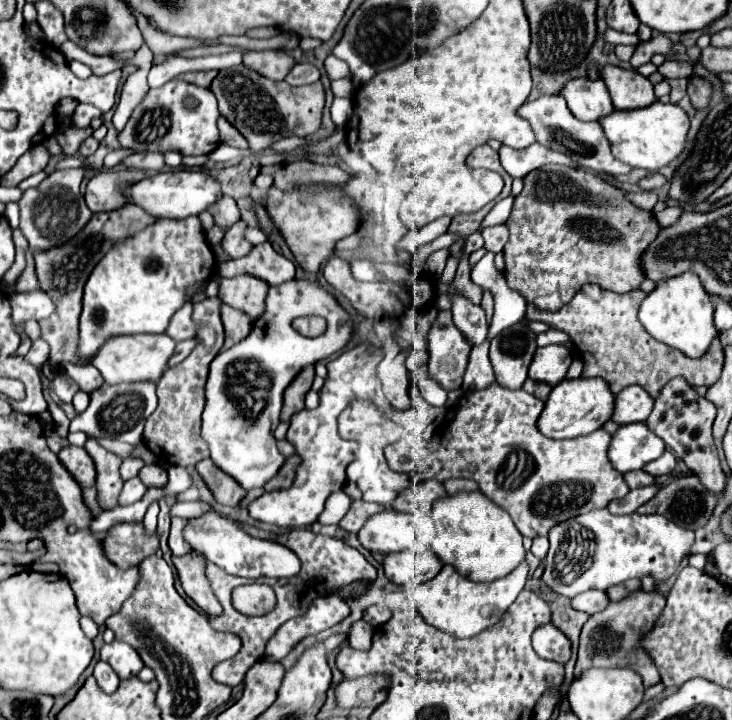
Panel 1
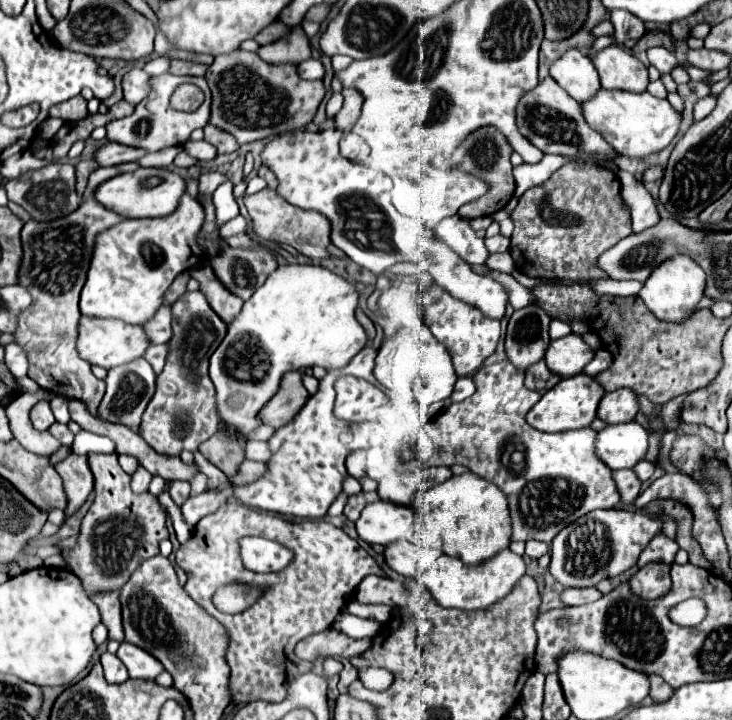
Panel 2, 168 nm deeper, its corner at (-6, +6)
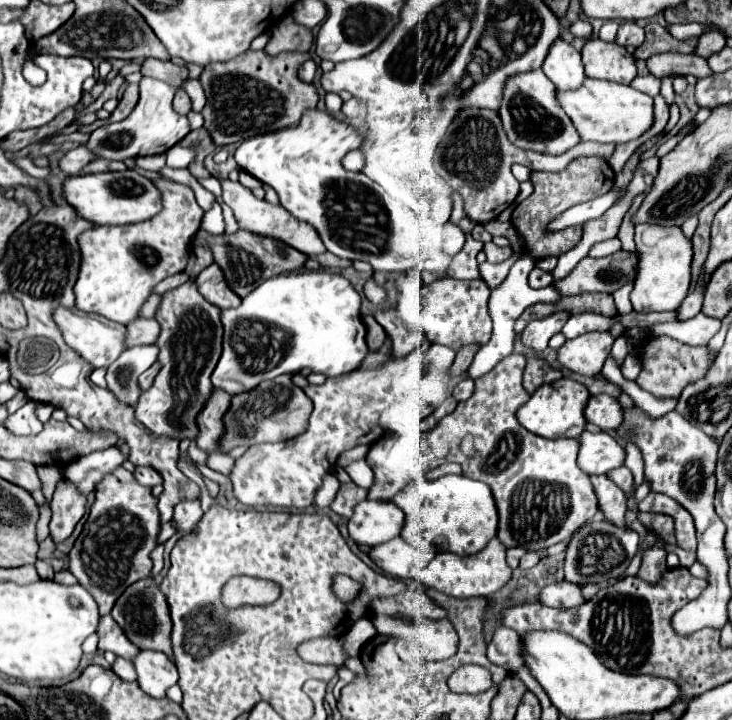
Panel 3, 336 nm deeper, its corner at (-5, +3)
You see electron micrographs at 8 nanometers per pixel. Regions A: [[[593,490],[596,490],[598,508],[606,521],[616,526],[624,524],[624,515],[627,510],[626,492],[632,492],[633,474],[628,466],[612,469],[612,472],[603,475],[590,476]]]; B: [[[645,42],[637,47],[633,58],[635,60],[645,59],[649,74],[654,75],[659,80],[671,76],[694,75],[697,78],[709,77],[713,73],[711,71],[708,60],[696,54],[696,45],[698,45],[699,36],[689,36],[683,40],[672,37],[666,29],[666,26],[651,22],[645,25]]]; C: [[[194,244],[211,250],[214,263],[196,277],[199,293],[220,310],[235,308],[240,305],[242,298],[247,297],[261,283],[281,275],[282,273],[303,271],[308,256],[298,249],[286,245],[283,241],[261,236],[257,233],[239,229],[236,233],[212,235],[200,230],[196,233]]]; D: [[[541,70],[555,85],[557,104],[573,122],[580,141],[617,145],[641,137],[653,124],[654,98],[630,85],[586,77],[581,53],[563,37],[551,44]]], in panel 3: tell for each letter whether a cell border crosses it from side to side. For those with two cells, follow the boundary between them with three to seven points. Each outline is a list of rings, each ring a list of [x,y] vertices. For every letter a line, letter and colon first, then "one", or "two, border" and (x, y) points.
A: two, border (606, 474), (610, 480), (625, 492)
B: two, border (695, 54), (666, 51), (653, 54), (646, 60)
C: two, border (214, 263), (222, 270), (228, 286), (242, 297)
D: two, border (586, 78), (576, 88), (556, 89)

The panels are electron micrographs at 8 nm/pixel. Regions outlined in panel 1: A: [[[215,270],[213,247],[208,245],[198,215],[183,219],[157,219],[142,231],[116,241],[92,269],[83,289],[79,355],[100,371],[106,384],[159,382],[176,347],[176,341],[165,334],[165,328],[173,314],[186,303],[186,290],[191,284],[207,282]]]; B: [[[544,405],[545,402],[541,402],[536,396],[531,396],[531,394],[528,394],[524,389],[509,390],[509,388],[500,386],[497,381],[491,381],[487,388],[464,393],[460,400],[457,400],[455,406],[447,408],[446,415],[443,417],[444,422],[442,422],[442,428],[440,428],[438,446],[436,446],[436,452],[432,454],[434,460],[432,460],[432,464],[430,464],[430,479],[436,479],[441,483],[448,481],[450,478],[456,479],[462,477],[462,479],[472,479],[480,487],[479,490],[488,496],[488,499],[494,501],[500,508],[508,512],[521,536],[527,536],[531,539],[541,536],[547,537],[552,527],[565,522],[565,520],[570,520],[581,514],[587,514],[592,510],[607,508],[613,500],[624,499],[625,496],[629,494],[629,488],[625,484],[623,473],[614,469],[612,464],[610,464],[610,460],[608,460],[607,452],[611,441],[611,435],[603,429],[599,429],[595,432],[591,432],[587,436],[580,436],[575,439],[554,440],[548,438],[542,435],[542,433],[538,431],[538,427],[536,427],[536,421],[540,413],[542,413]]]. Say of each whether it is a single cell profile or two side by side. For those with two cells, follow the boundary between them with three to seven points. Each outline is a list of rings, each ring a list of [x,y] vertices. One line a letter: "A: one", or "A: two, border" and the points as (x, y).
A: two, border (164, 333), (140, 332), (112, 335), (99, 346), (90, 362)
B: one

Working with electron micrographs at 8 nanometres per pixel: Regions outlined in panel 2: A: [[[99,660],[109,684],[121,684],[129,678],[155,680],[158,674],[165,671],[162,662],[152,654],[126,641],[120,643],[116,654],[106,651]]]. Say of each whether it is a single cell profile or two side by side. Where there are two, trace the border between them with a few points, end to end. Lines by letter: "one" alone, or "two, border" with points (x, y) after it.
A: two, border (116, 654), (124, 666), (129, 677)

